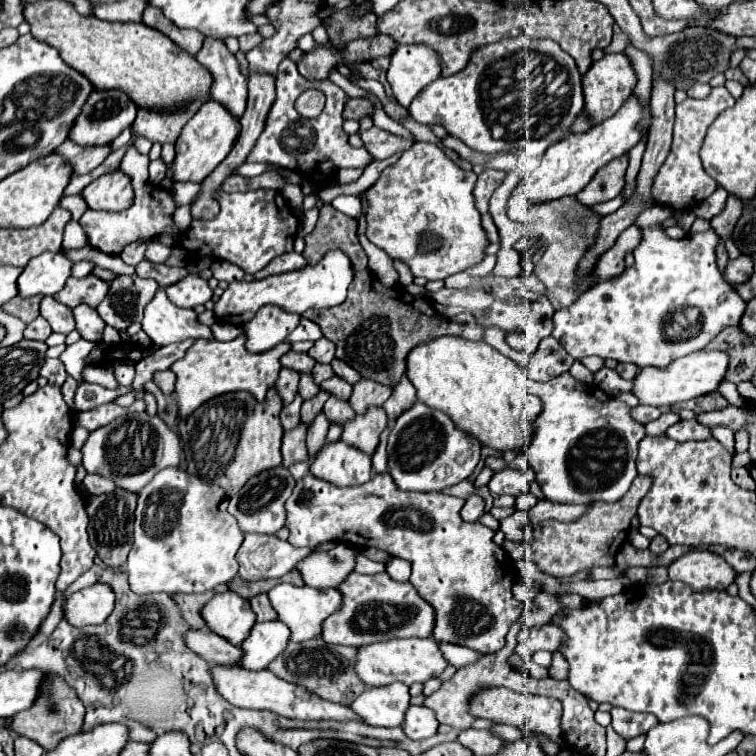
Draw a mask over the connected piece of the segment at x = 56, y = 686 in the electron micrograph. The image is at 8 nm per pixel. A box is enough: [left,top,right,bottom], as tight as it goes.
[10,674,84,750]

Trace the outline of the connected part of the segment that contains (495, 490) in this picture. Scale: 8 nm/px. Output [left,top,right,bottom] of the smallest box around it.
[488,468,524,496]

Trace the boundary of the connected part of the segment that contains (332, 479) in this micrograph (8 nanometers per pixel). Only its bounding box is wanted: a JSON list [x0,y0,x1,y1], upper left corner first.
[310,440,372,486]

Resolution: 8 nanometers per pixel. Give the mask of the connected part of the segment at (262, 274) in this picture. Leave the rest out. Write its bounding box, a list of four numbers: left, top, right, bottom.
[254,252,308,280]

